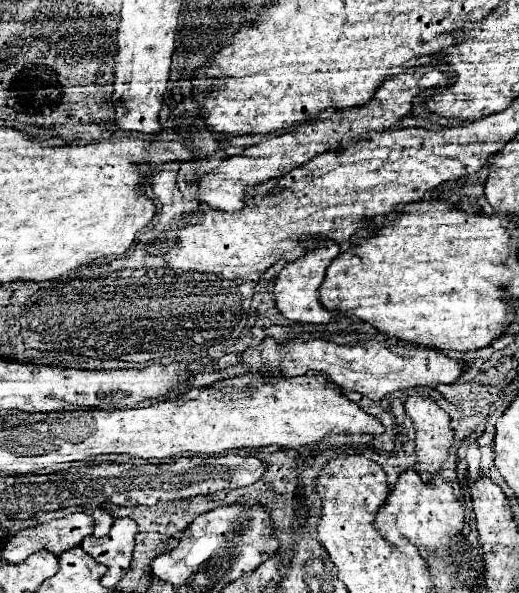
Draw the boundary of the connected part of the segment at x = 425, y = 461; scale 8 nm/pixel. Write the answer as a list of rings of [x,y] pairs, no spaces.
[[[409,396],[405,402],[405,412],[407,416],[415,422],[415,454],[417,454],[417,462],[419,462],[419,476],[423,482],[431,482],[433,476],[441,470],[445,458],[449,456],[449,452],[453,450],[455,442],[453,442],[453,430],[449,426],[451,418],[445,410],[441,410],[433,400],[429,398],[421,398],[421,396]]]

